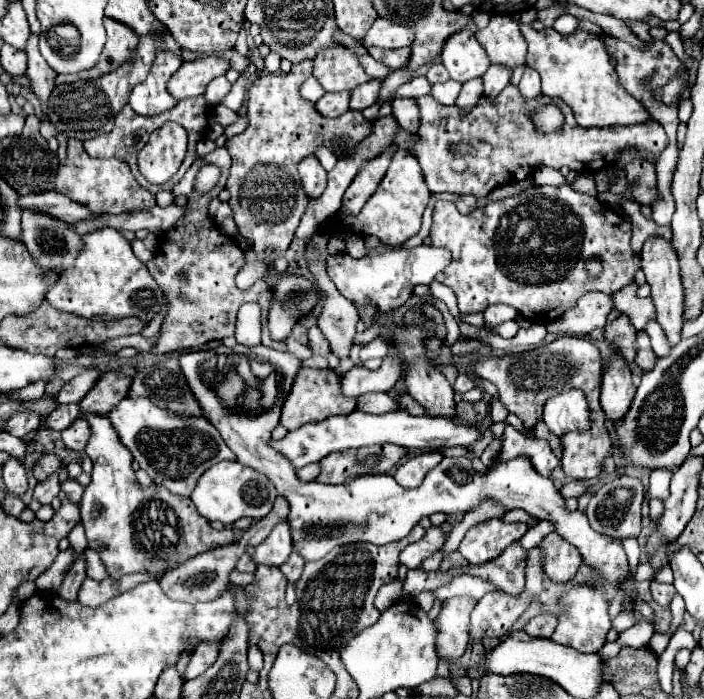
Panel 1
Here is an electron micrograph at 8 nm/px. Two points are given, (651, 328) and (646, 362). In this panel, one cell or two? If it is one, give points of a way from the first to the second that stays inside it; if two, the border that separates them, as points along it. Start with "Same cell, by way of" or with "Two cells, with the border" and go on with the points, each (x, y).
Two cells, with the border (644, 330), (645, 333), (647, 333), (647, 335), (649, 336), (651, 347), (653, 348), (653, 351), (655, 352), (655, 355), (658, 358)

